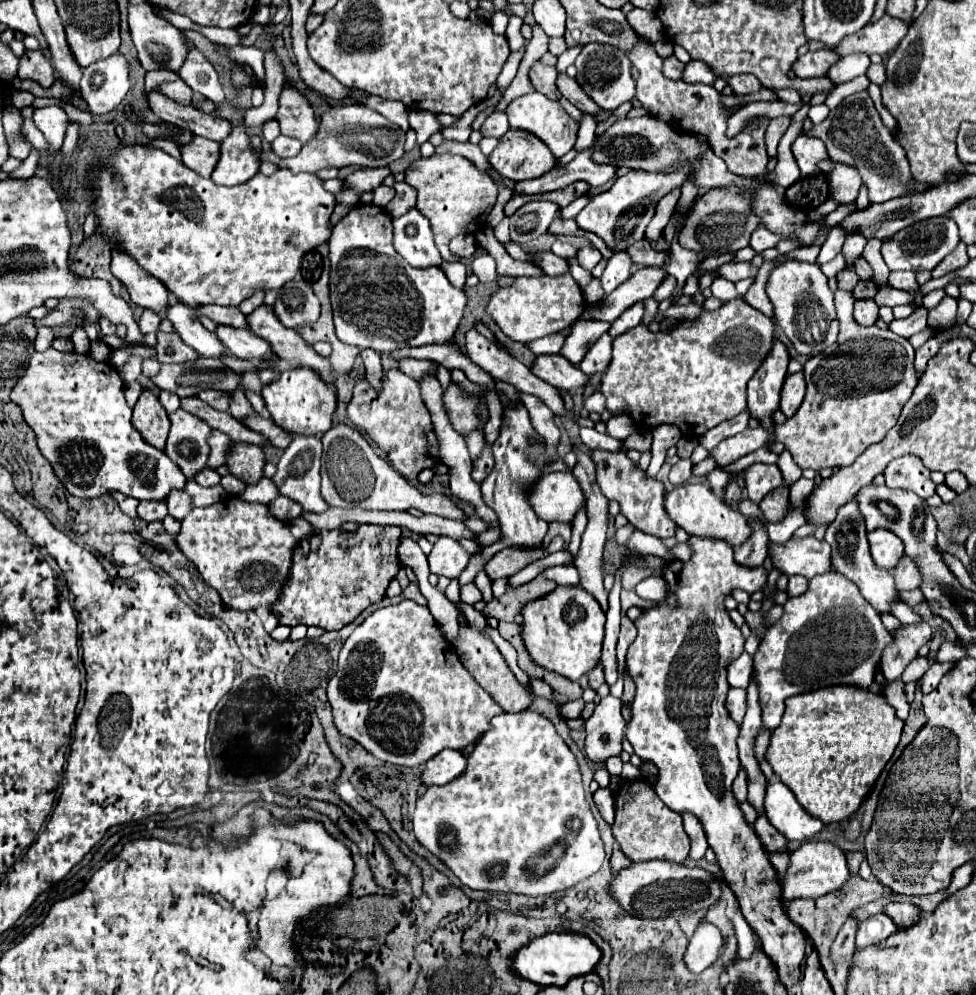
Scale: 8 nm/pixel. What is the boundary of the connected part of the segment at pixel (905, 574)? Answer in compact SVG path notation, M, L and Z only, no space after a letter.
M903 555L897 563L897 569L893 569L893 577L897 583L899 591L909 591L909 589L919 589L921 585L921 573L915 565L915 561L907 555Z

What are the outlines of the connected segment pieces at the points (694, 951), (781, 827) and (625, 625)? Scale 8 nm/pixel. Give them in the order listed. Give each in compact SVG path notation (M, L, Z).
M701 923L695 935L689 939L685 951L685 965L691 973L701 973L719 959L719 949L723 945L721 933L711 923Z
M771 781L767 785L765 815L789 841L807 841L825 827L797 803L795 795L781 781Z
M621 617L621 633L619 633L619 643L617 643L617 661L619 665L623 667L625 665L625 653L627 653L627 647L633 643L637 635L637 629L633 625L633 621L629 617Z

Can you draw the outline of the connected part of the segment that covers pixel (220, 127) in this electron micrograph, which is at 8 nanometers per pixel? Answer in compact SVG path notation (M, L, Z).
M155 91L149 93L147 101L149 101L149 109L157 115L157 119L165 123L173 123L175 127L181 127L181 129L189 129L193 135L221 141L231 131L229 121L217 119L215 115L205 115L197 111L193 105L181 105Z

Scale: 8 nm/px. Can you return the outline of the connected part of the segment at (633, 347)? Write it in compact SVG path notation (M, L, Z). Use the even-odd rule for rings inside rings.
M741 297L725 303L717 311L703 309L697 319L683 319L667 333L651 333L645 325L637 325L613 339L613 359L599 391L605 395L611 415L629 415L637 429L653 429L667 423L679 427L687 439L701 437L707 429L747 409L747 383L773 347L773 331L773 319L753 309Z

